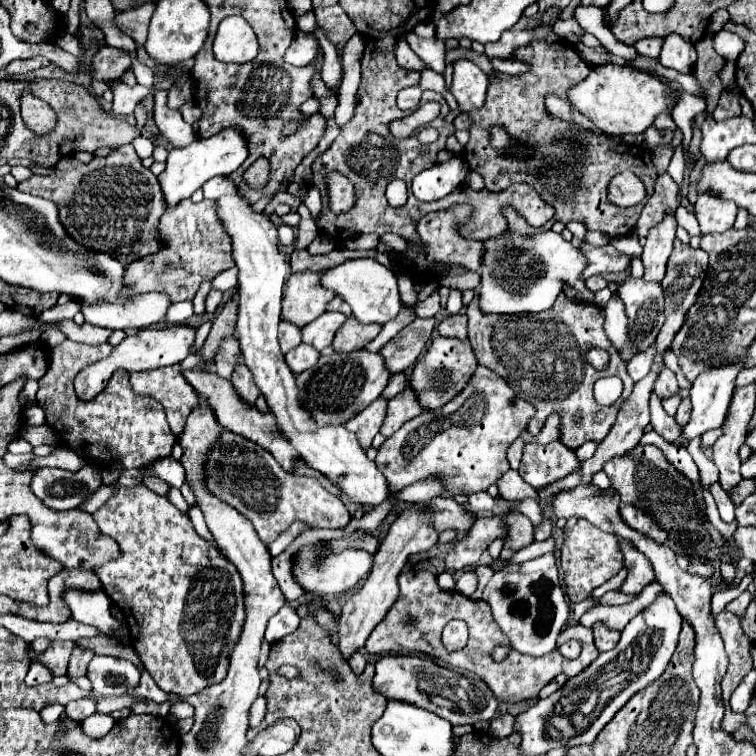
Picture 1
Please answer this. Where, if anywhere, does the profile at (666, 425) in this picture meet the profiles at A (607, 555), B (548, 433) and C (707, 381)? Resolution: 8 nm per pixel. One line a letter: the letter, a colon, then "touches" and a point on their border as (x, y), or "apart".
A: apart
B: apart
C: touches (679, 436)

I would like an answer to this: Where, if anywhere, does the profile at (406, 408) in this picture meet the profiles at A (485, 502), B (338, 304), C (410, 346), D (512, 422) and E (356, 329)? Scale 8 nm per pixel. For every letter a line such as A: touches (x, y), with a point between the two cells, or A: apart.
A: apart
B: apart
C: apart
D: touches (405, 422)
E: apart

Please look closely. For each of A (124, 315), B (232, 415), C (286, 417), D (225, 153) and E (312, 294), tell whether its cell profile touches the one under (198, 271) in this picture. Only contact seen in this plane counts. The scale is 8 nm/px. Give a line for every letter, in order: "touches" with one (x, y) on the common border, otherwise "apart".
A: touches (156, 291)
B: apart
C: touches (224, 227)
D: touches (178, 203)
E: apart

